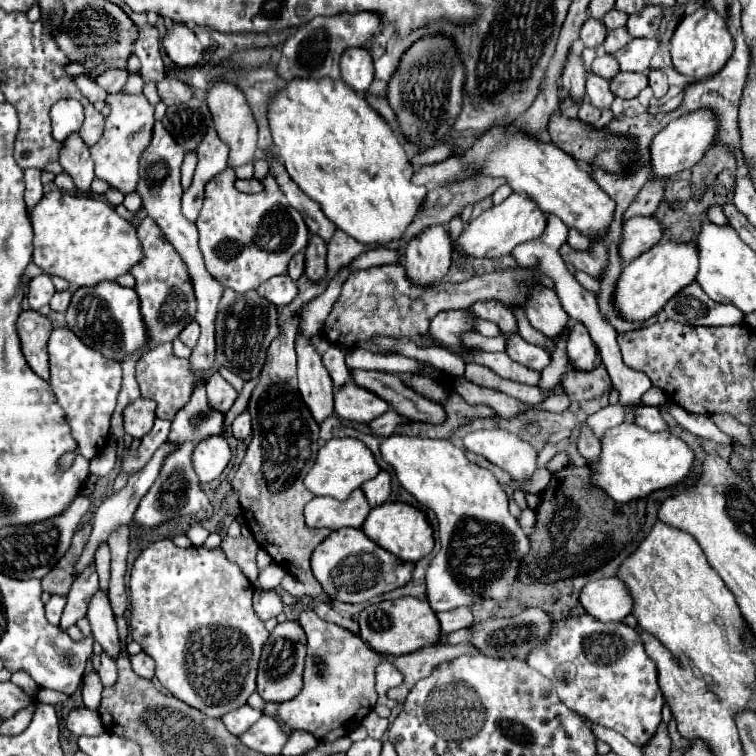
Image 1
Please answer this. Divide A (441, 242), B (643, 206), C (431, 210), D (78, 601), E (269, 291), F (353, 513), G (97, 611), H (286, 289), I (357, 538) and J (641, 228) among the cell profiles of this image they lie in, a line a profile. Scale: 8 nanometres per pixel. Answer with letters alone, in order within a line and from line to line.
A
B
C
D
E H
F
G
I
J

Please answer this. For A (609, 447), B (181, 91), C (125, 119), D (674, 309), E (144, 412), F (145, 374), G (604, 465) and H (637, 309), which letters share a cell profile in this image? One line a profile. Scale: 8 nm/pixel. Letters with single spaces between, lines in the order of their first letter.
A G
B
C
D
E
F
H

